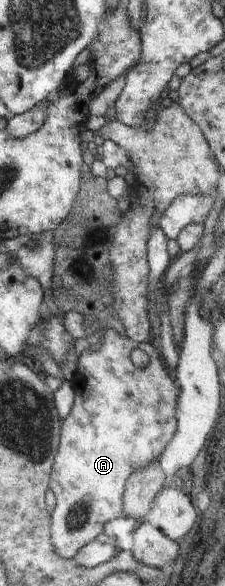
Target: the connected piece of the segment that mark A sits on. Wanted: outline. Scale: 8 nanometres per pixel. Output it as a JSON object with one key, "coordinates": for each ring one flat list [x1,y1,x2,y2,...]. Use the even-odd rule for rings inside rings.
{"coordinates":[[107,330,106,332,99,334,95,337,98,340,98,348,96,350,88,351,84,350,77,358,77,371,74,373,72,382,75,397,73,400,73,407,70,414,62,420,61,425,61,437,59,440,58,450,54,457,54,464,52,465,52,472,50,475,49,488,54,492,56,497,55,508,50,513,51,516,51,541,54,545,55,551,65,559,74,559,76,553,89,542,92,542,98,534,104,531,108,531,108,523,114,518,123,516,123,494,125,486,129,476,133,475,140,469,145,469,148,465,159,462,159,458,162,456,167,444,171,441,177,429,177,420,175,417,177,409,177,394,176,385,168,373,169,369,164,364,164,360,161,353,158,353,157,347,151,342,137,343,127,337,121,337,114,330],[134,348,140,348,144,350,149,356,149,364,146,368,136,368,130,359,130,354]]}

